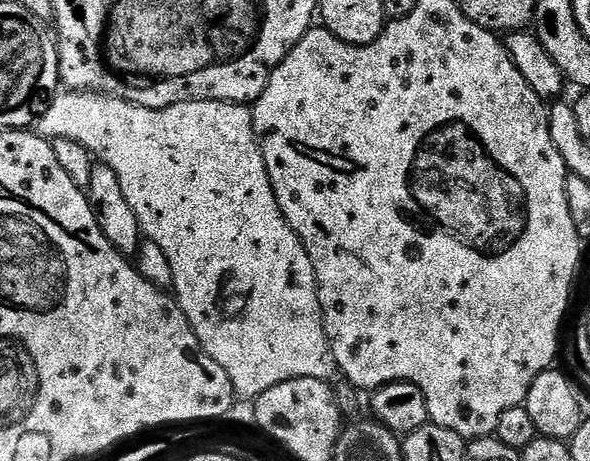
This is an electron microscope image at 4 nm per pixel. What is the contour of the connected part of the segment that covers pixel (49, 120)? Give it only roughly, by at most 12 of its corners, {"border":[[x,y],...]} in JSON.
{"border":[[67,91],[243,399],[333,370],[248,106]]}

